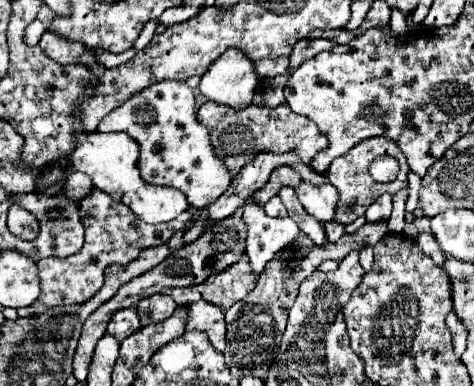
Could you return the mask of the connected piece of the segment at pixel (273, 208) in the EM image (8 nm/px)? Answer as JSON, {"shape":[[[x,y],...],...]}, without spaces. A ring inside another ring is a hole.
{"shape":[[[278,195],[272,197],[272,199],[264,205],[264,211],[266,211],[266,215],[270,215],[270,217],[286,217],[286,215],[288,215],[288,213],[286,213],[286,207],[282,205],[282,201],[280,201]]]}

